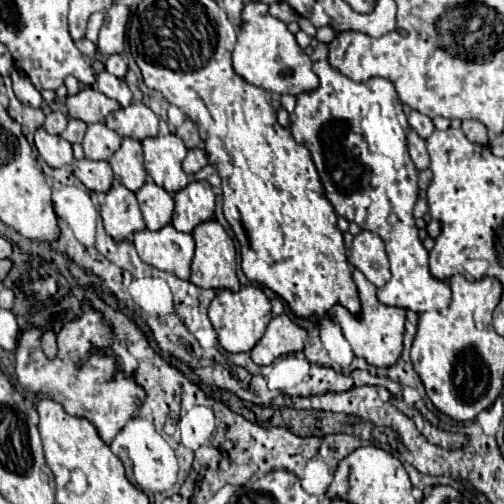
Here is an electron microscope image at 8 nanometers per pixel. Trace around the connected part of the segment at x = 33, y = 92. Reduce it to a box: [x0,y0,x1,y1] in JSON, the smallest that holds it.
[10,69,43,108]

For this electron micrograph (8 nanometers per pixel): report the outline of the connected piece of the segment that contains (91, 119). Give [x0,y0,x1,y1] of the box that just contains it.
[67,86,121,124]

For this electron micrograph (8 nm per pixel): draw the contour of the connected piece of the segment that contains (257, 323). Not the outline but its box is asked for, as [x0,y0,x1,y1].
[209,286,271,352]

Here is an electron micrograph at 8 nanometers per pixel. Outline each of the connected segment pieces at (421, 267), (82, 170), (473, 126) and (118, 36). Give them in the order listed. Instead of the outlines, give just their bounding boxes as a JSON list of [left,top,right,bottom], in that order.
[[291,60,451,314],[73,160,113,192],[461,120,489,146],[99,2,129,56]]

